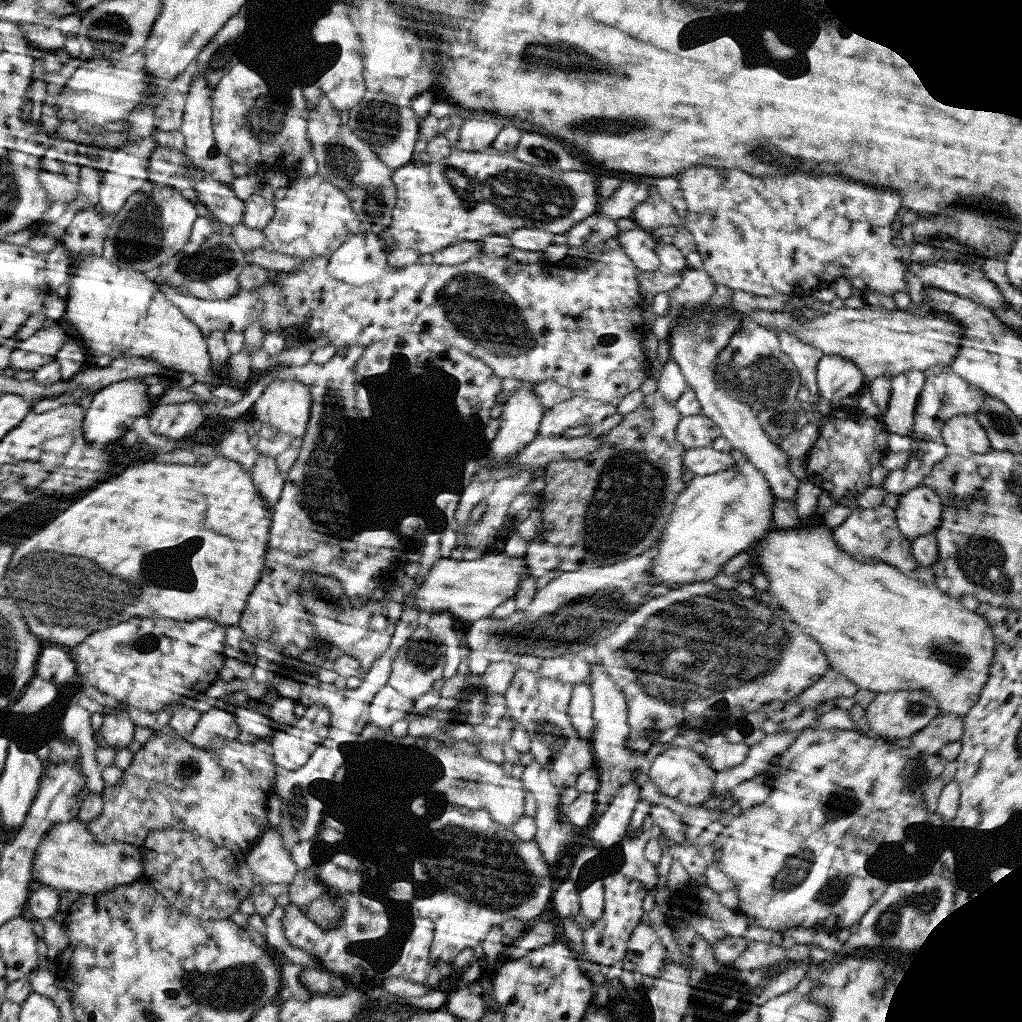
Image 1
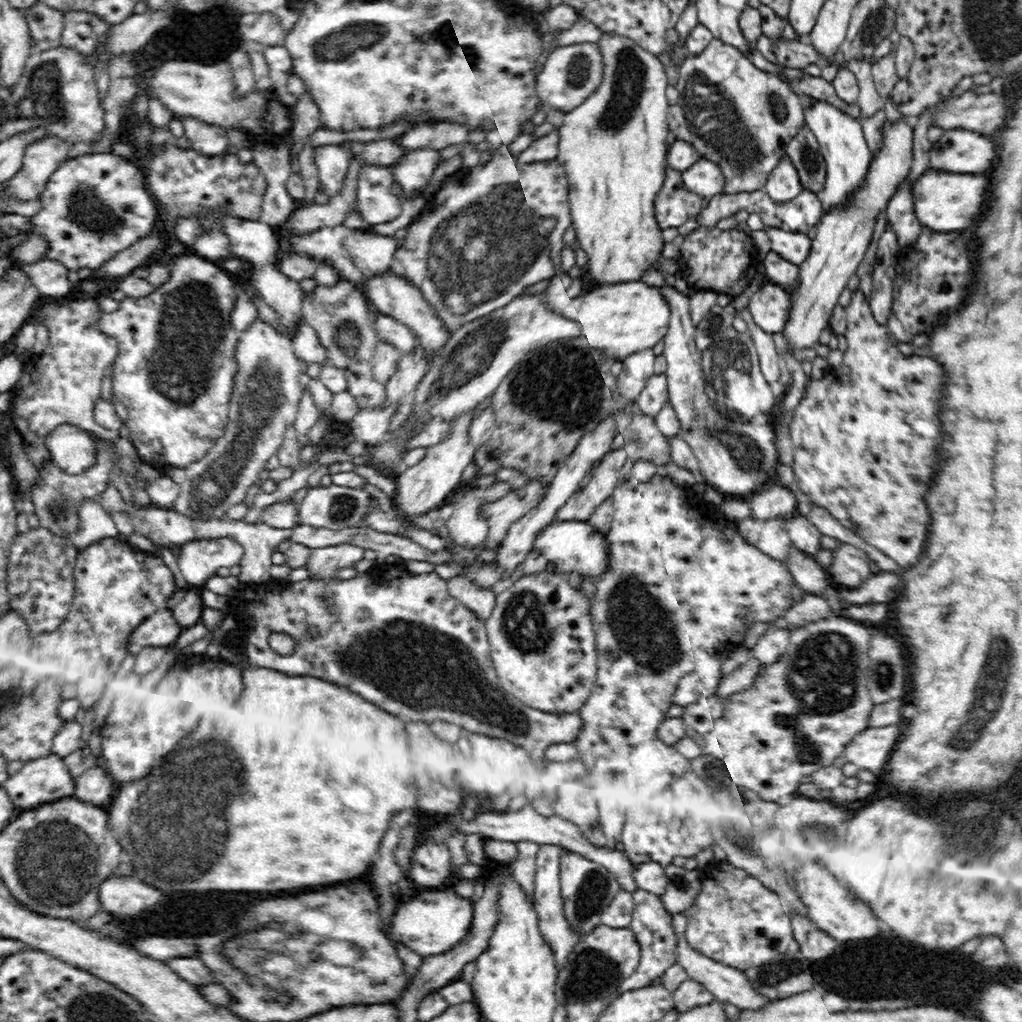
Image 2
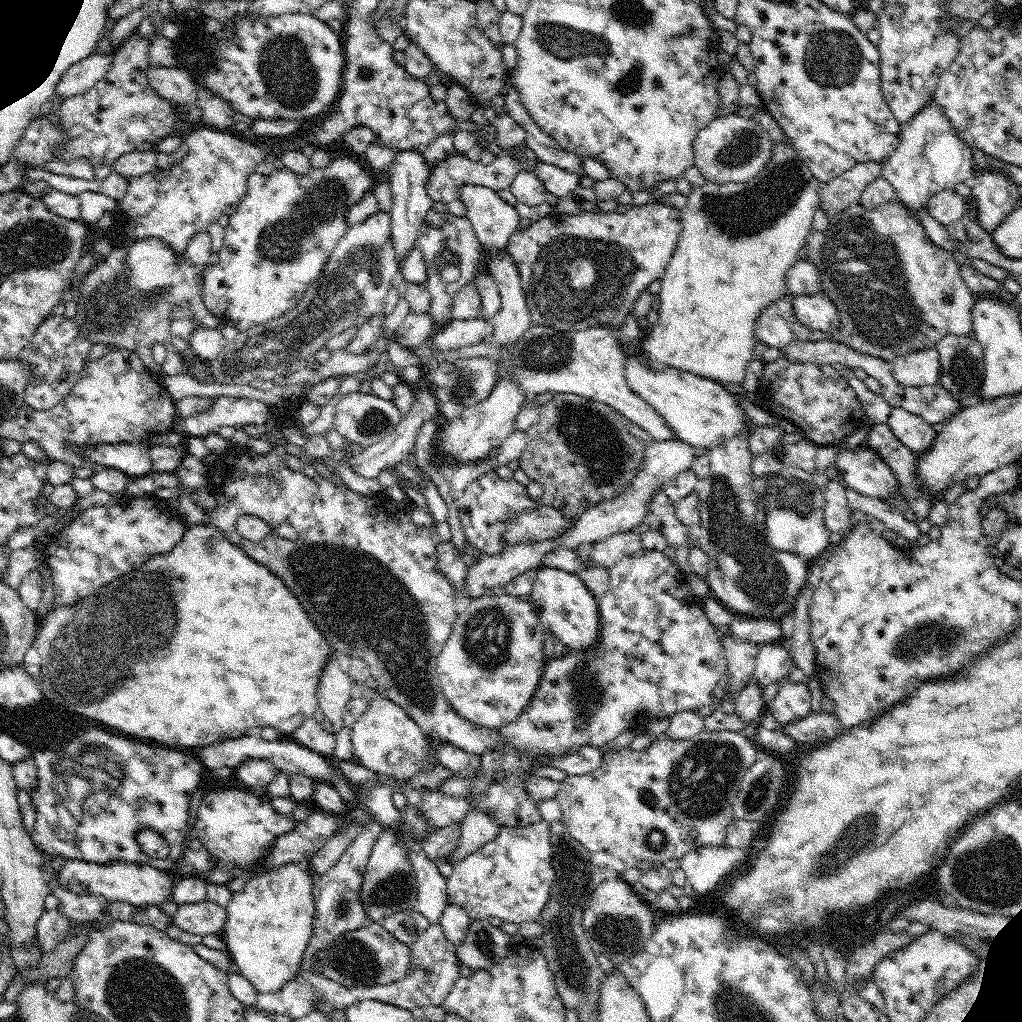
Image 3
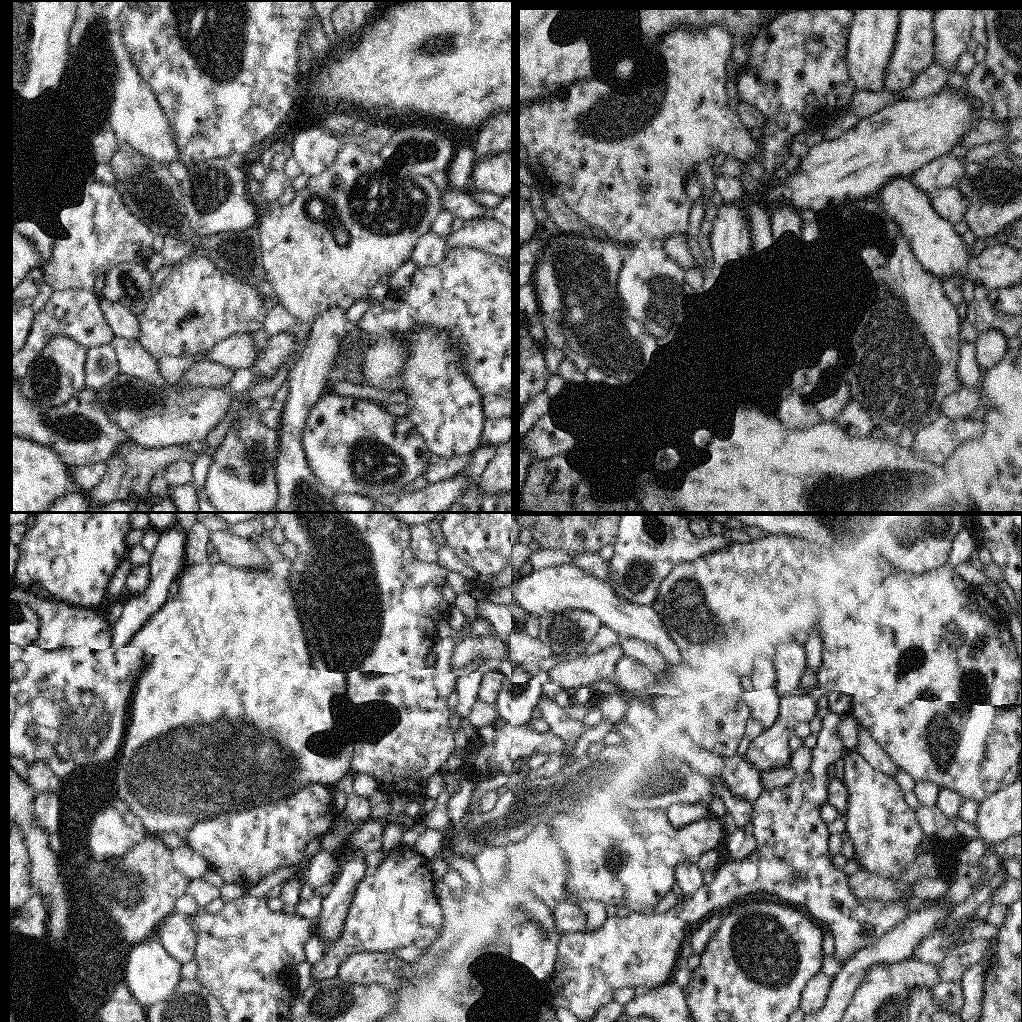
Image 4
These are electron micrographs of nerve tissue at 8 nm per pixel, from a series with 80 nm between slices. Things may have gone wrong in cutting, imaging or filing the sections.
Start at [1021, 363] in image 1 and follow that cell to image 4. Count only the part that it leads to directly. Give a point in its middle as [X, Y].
[939, 250]

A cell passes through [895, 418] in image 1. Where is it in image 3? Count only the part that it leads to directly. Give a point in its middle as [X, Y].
[913, 433]

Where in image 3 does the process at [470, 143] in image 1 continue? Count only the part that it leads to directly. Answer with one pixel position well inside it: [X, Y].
[704, 868]

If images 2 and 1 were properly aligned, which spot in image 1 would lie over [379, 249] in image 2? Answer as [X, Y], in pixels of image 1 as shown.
[633, 747]

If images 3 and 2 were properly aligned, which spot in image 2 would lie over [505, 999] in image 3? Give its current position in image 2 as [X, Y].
[729, 927]

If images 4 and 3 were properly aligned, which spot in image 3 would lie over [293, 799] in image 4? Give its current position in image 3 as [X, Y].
[143, 548]

